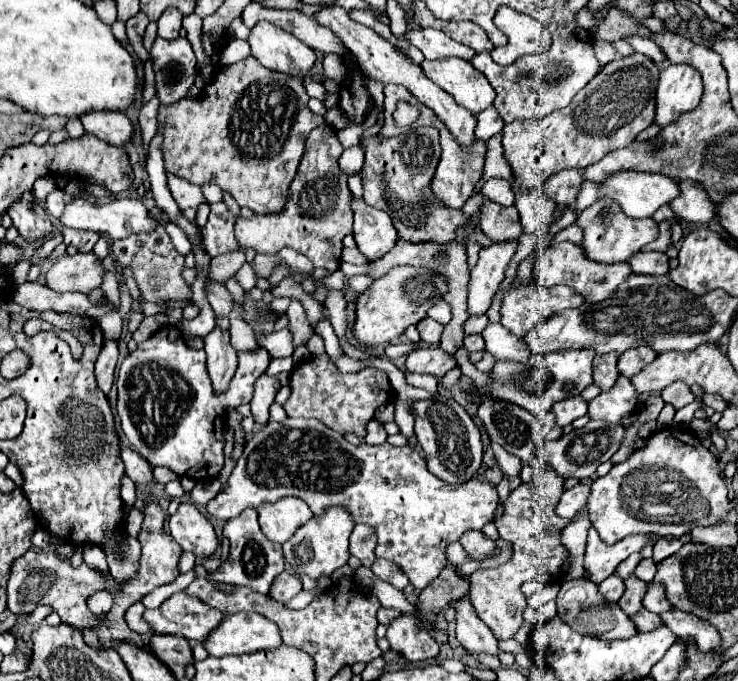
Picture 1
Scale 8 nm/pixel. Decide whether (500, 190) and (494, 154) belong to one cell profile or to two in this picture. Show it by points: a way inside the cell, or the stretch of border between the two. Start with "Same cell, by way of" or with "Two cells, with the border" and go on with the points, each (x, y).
Two cells, with the border (482, 193), (482, 188), (484, 187), (486, 180), (489, 180), (490, 178), (500, 177), (504, 180), (507, 180), (507, 182), (511, 183)

